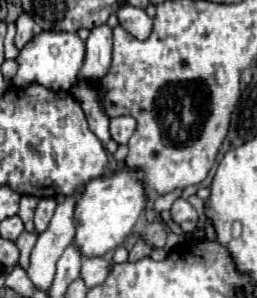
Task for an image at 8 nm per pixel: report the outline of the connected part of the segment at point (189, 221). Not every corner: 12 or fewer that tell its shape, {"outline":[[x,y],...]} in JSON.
{"outline":[[183,198],[171,216],[185,234],[197,228],[197,210]]}

